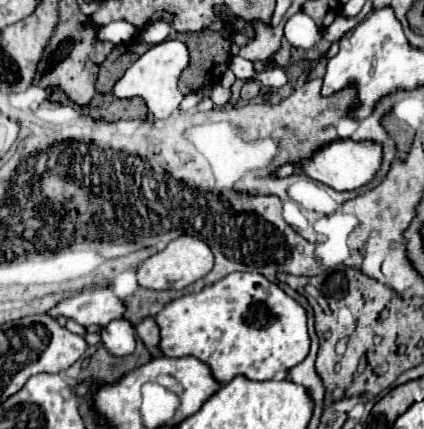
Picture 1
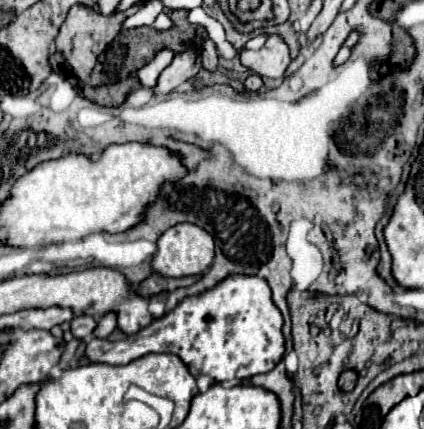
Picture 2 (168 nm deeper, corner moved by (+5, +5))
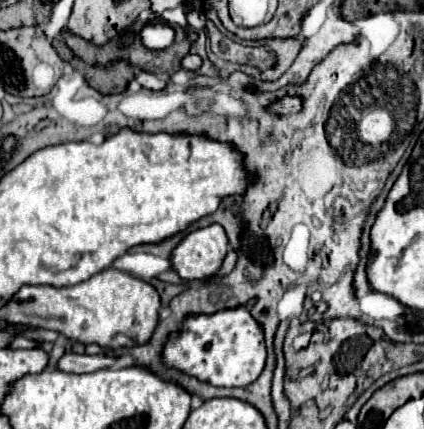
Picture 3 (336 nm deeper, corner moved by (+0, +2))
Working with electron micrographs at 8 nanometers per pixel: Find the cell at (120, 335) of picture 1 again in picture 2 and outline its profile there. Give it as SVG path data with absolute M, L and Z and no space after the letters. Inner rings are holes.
M228 276L218 286L206 290L200 296L184 298L172 312L166 316L154 320L144 330L128 336L126 340L112 342L112 344L100 344L98 338L92 338L86 346L84 356L90 362L104 362L104 364L128 364L132 360L138 360L146 354L176 354L188 368L188 372L198 378L202 374L208 374L214 384L218 382L242 382L256 374L270 372L284 354L284 336L282 336L282 314L272 302L270 286L264 278L258 276Z

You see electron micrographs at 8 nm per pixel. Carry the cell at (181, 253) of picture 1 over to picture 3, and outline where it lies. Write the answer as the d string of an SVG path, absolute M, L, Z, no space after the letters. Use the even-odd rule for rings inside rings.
M209 225L187 233L171 253L171 267L185 279L207 279L227 255L227 237L221 225Z

